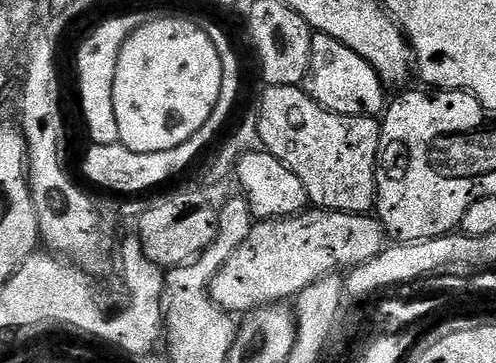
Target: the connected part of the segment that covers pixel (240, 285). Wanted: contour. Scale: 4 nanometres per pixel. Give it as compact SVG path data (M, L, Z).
M309 208L295 217L275 217L269 221L257 220L249 237L226 260L224 266L212 279L211 297L218 308L231 315L243 315L259 309L261 305L274 305L295 298L318 279L335 274L336 269L347 271L374 259L386 248L384 226L372 215L359 213L335 213L329 209Z

